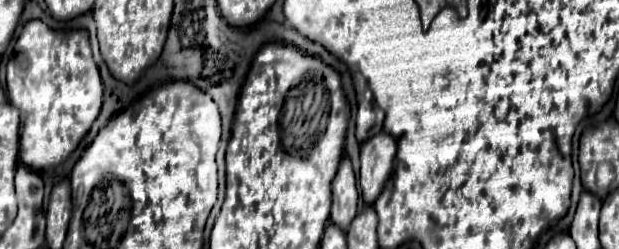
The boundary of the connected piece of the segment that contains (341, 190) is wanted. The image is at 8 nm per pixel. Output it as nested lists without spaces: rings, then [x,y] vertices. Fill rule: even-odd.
[[[344,158],[340,162],[338,174],[332,182],[332,216],[330,216],[330,220],[342,232],[348,232],[348,226],[356,216],[356,206],[358,206],[356,178],[354,178],[350,158]]]

